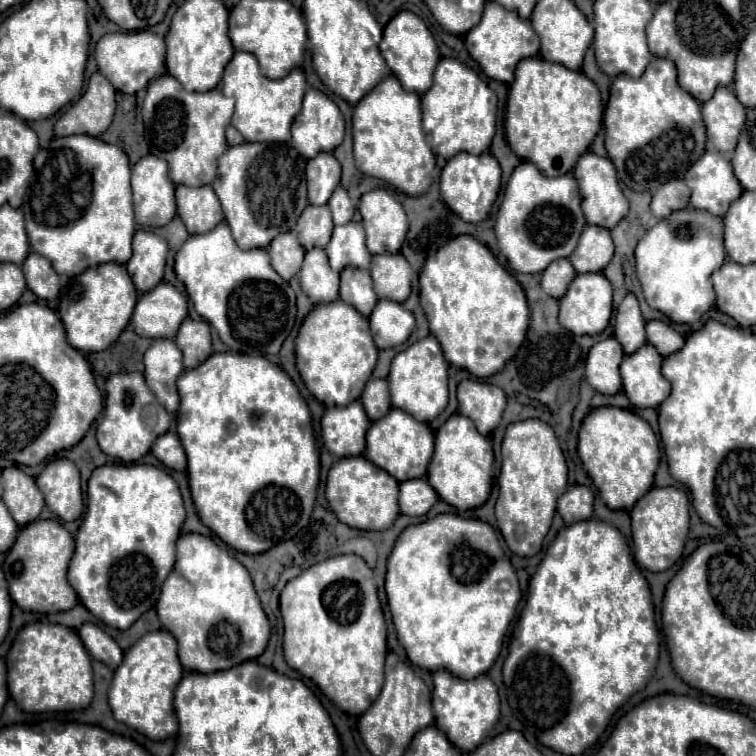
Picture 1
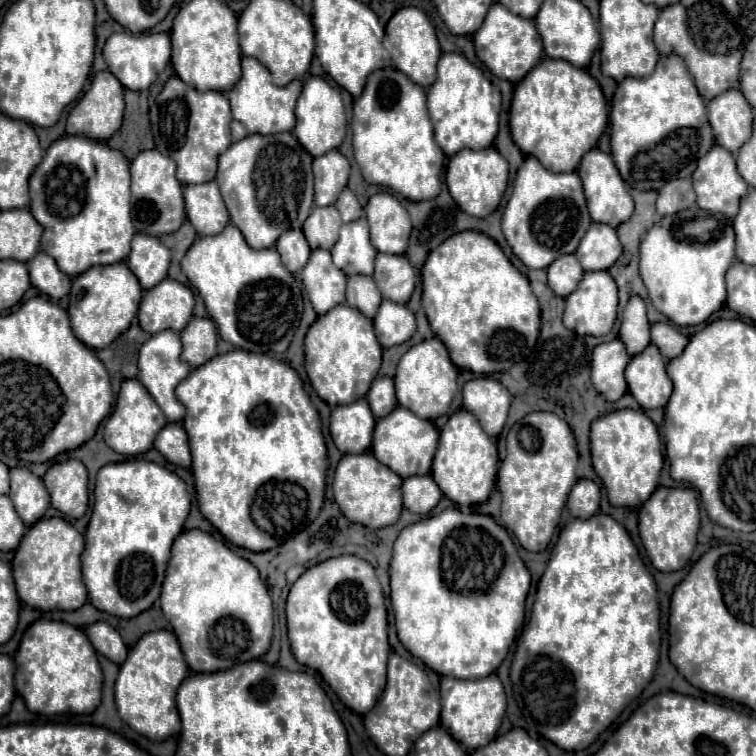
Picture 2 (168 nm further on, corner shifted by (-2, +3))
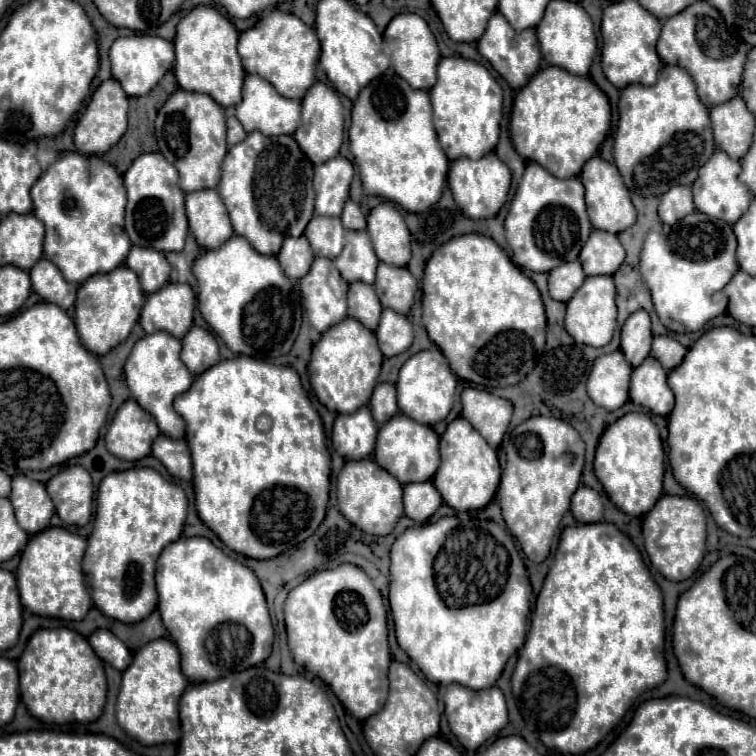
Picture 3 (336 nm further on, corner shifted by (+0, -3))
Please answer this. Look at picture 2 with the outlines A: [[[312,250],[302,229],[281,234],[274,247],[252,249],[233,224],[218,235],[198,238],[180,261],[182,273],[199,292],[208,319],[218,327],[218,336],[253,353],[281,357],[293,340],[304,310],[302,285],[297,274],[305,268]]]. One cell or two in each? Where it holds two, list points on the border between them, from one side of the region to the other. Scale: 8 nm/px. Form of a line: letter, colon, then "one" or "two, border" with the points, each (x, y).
A: two, border (274, 247), (280, 262), (287, 270), (296, 275)

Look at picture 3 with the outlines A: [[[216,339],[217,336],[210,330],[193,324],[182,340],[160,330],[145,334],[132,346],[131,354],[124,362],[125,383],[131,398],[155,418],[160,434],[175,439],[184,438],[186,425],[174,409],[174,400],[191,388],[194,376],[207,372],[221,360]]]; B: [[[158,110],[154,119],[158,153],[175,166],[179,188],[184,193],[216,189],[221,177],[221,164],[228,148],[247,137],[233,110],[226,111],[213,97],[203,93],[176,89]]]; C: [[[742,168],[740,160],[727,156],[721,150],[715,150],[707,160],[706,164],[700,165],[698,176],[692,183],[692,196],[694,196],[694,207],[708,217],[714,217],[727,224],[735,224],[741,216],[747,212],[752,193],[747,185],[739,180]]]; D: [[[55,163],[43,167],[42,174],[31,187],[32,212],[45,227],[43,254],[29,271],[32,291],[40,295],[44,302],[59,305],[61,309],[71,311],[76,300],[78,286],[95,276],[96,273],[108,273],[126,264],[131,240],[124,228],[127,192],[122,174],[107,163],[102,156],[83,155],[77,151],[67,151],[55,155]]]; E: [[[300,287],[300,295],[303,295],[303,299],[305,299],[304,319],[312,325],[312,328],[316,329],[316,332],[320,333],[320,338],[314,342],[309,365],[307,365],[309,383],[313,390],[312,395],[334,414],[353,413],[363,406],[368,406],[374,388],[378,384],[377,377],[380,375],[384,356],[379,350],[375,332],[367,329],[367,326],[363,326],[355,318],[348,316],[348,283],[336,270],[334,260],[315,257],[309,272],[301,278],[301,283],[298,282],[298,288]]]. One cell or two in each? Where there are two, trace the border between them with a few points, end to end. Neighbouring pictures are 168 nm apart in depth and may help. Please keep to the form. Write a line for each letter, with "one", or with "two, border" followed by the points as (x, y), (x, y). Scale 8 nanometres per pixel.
A: two, border (182, 340), (179, 357), (193, 376)
B: two, border (227, 111), (225, 116), (225, 134), (228, 147)
C: one
D: two, border (43, 257), (48, 258), (67, 280), (78, 285)
E: two, border (347, 316), (333, 324), (320, 334)

